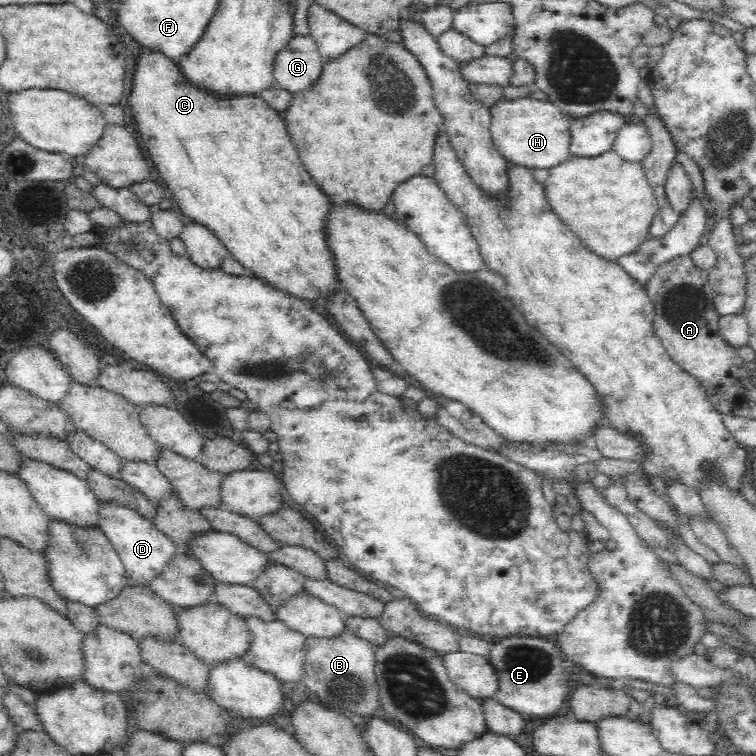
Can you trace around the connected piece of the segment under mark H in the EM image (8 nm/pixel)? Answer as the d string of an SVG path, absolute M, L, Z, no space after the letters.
M531 97L518 100L498 100L496 106L489 109L491 112L490 132L493 144L498 147L500 154L513 166L526 167L529 170L534 168L552 168L571 157L571 117L564 114L555 104Z

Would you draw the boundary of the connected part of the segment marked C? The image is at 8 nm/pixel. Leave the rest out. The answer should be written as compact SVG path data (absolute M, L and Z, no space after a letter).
M144 45L134 66L134 84L128 96L128 106L132 108L133 118L138 124L138 130L143 138L147 154L154 162L155 177L163 178L169 190L173 194L172 202L177 206L177 210L183 215L190 216L192 220L208 230L211 230L216 237L224 243L230 255L248 268L252 276L262 278L267 282L272 282L273 286L278 286L293 296L302 296L302 298L322 298L324 294L330 294L334 288L338 288L338 281L334 278L334 268L330 268L330 252L326 252L326 246L322 244L322 216L326 214L326 194L320 190L320 186L310 178L306 168L302 166L302 159L296 150L296 145L292 142L288 131L284 113L278 109L270 107L266 100L259 94L254 93L216 93L206 87L198 87L192 83L186 73L181 70L178 60L166 56L160 49L152 49Z

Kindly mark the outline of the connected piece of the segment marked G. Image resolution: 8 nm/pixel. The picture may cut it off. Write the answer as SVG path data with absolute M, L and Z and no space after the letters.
M295 34L277 52L273 69L274 84L291 93L310 88L320 76L324 61L317 42L310 34Z

